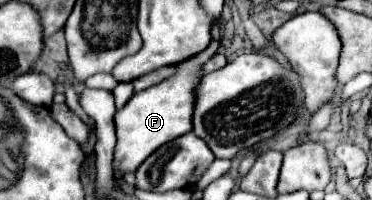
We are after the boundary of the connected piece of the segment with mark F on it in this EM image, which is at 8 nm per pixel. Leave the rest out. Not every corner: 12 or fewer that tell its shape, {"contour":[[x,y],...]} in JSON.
{"contour":[[211,45],[115,113],[113,167],[135,171],[193,129]]}

